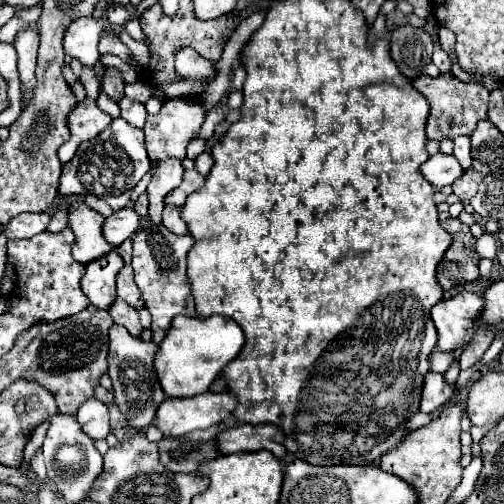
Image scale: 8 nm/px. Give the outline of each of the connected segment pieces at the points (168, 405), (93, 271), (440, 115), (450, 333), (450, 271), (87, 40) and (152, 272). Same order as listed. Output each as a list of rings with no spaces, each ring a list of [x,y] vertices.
[[[205,392],[195,398],[165,398],[157,410],[155,426],[165,438],[179,438],[193,430],[225,422],[235,406],[235,396],[229,392]]]
[[[111,250],[107,258],[97,258],[87,264],[87,270],[81,280],[81,288],[91,304],[107,310],[107,306],[115,300],[115,276],[123,266],[123,258]]]
[[[421,74],[411,84],[415,90],[419,90],[427,98],[427,102],[431,106],[429,120],[427,120],[427,138],[429,140],[443,140],[443,138],[453,140],[455,136],[471,134],[475,130],[477,122],[487,118],[489,90],[483,84],[465,84],[459,78],[455,78],[453,74],[441,74],[437,78]]]
[[[461,290],[449,300],[441,300],[431,308],[431,320],[437,328],[437,350],[451,352],[463,344],[473,318],[483,310],[483,298],[475,292]]]
[[[449,218],[441,224],[451,236],[453,244],[445,252],[439,264],[439,284],[443,290],[449,290],[461,282],[473,282],[479,278],[479,254],[475,252],[475,236],[469,226],[465,226],[457,218]]]
[[[77,18],[65,32],[65,52],[73,58],[81,60],[81,64],[93,66],[99,60],[99,40],[101,34],[107,30],[107,20],[101,18]]]
[[[143,218],[141,228],[133,236],[133,270],[135,270],[135,284],[143,294],[145,308],[151,312],[151,332],[153,342],[159,344],[165,338],[167,328],[171,326],[171,320],[177,314],[183,316],[195,316],[195,304],[187,280],[187,252],[193,246],[193,236],[175,236],[171,234],[163,224],[151,226],[149,218]]]

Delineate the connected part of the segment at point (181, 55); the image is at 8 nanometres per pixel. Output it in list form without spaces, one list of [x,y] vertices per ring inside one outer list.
[[[181,48],[175,54],[175,70],[183,80],[201,80],[201,82],[209,82],[217,76],[215,72],[215,64],[211,60],[201,58],[193,48]]]

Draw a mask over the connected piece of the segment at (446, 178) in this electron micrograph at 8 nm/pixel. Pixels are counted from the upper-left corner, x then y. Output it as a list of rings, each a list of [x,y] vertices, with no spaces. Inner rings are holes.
[[[443,152],[429,156],[429,160],[421,166],[421,172],[433,186],[451,186],[457,178],[463,176],[463,168],[459,166],[457,158]]]

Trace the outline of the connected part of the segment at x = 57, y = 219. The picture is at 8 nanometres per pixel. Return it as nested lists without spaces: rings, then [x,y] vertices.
[[[57,212],[53,214],[49,226],[47,226],[47,232],[61,232],[63,228],[67,228],[67,212]]]

